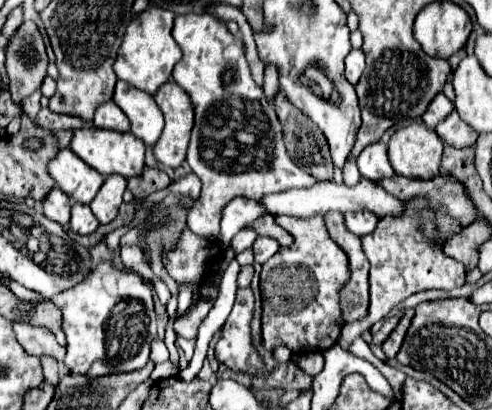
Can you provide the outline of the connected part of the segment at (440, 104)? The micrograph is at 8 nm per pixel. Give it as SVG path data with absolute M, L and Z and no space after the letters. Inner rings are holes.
M438 93L438 95L434 97L434 101L428 105L428 109L426 109L426 113L422 115L422 119L424 119L426 127L434 129L434 127L436 127L442 119L446 119L446 115L450 115L452 111L454 111L452 101L450 101L444 93Z

